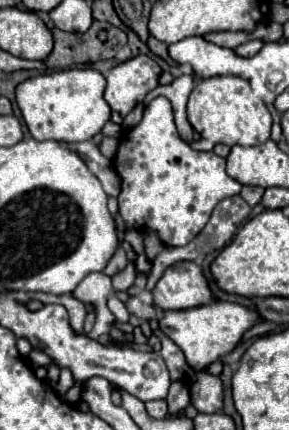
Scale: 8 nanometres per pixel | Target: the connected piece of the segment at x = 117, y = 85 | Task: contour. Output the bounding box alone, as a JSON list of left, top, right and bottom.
[106,55,162,117]

